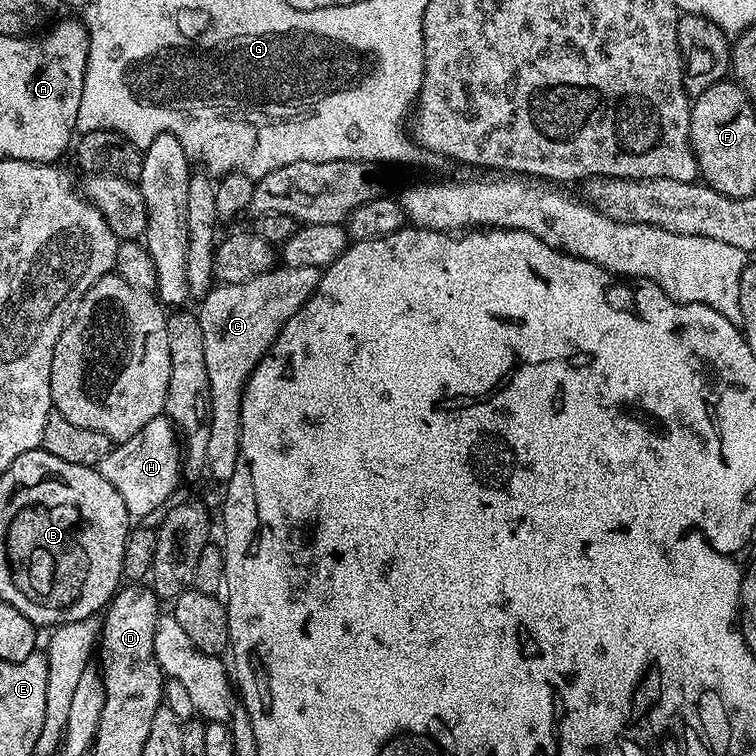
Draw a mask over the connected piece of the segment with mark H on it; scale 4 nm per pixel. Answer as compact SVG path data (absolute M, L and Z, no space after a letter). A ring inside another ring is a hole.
M161 414L146 422L134 438L119 441L98 465L98 470L106 482L118 490L122 502L126 502L129 517L146 518L151 512L160 512L181 487L182 481L182 444L172 421Z

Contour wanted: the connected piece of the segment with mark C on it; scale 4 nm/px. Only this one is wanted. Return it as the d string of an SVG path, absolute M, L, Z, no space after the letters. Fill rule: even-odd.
M277 266L271 272L250 278L241 284L217 283L211 292L198 304L198 315L202 326L202 347L206 354L206 375L210 377L210 398L212 417L210 418L210 442L206 442L206 472L220 482L234 478L234 466L238 466L240 453L240 407L244 397L244 387L248 385L248 375L272 349L282 326L316 293L321 269L314 266L286 268Z

